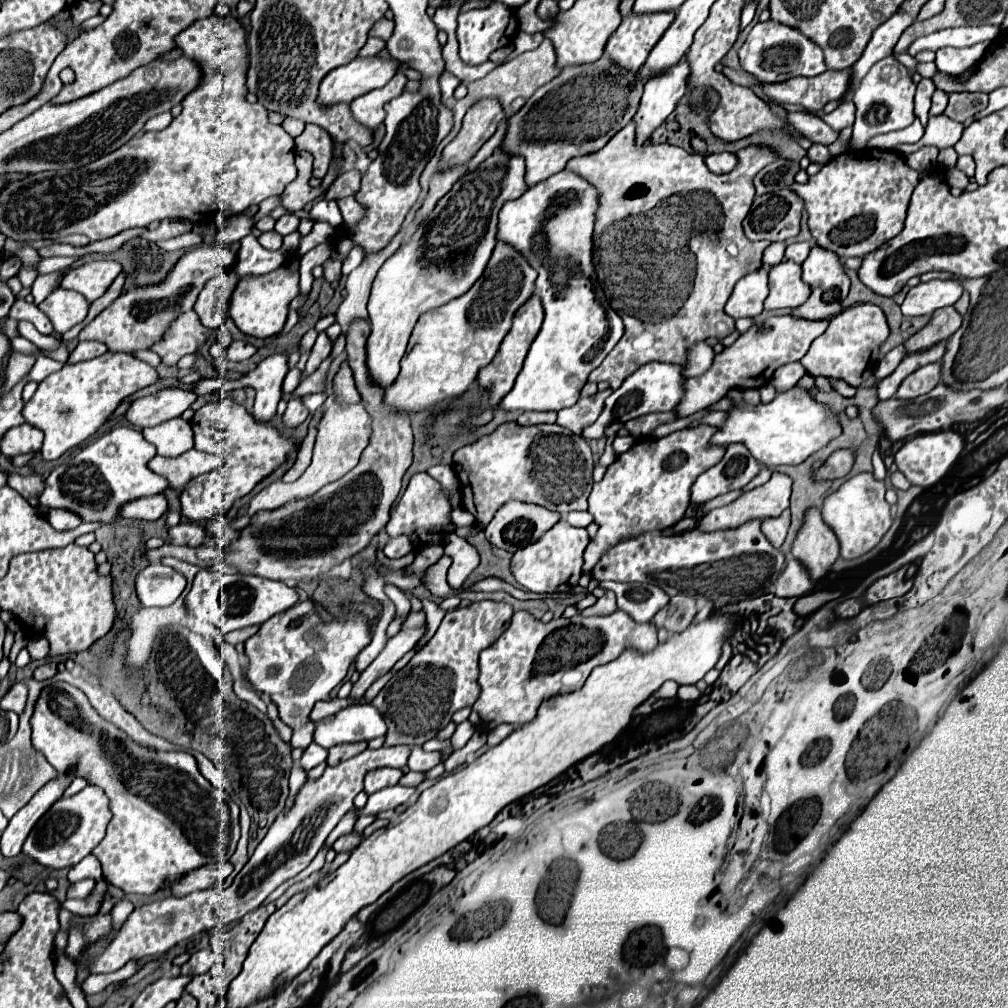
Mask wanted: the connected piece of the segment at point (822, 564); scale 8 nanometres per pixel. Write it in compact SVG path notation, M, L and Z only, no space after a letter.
M813 508L807 512L805 524L793 542L791 554L803 564L815 584L831 572L831 566L839 558L839 544L837 536L829 532L827 524L823 524L819 510Z

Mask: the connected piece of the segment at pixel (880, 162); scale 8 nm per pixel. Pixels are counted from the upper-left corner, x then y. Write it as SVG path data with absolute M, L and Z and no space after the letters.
M857 150L857 152L843 152L835 156L829 164L825 164L815 176L809 178L807 184L793 183L789 188L803 200L805 210L809 214L809 232L817 246L835 252L839 258L853 258L853 256L867 256L869 252L877 250L883 242L895 238L903 230L907 206L915 186L919 184L919 172L911 170L905 158L893 150Z

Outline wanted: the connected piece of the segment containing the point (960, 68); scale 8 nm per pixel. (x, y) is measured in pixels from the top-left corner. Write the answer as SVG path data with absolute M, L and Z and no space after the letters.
M985 41L965 48L945 47L935 54L935 66L939 72L959 76L982 60L990 45Z

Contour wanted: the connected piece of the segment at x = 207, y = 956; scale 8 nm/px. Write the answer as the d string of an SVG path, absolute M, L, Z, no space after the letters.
M199 950L195 954L191 954L191 958L181 966L181 974L183 976L197 976L197 974L205 974L215 962L215 954L211 950Z

